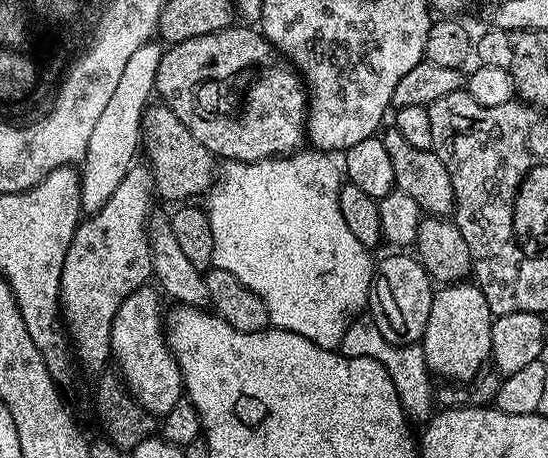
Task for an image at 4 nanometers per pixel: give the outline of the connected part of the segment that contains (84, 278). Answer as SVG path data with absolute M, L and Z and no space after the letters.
M141 164L130 166L128 175L120 179L120 187L112 191L104 207L79 220L72 243L68 243L68 255L64 255L58 296L60 317L77 364L93 375L101 374L111 360L112 319L116 319L120 303L124 303L132 291L143 288L154 272L148 228L152 220L152 174L145 164Z

